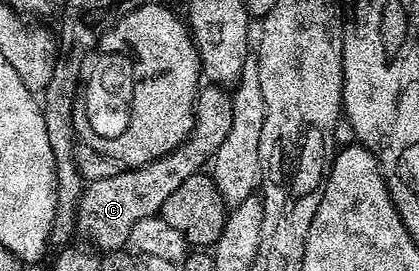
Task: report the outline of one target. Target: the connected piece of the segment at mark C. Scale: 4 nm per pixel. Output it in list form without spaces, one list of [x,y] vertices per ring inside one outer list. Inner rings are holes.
[[[207,85],[200,90],[199,94],[195,96],[195,110],[193,112],[194,123],[191,129],[190,135],[187,136],[186,139],[183,140],[181,145],[177,145],[173,148],[173,150],[168,153],[168,155],[162,155],[159,159],[154,159],[153,161],[149,161],[144,165],[144,167],[137,167],[134,169],[121,169],[117,175],[117,177],[101,177],[101,181],[93,181],[92,183],[87,183],[83,189],[83,195],[79,199],[78,204],[75,208],[75,218],[73,220],[74,226],[77,228],[78,234],[79,231],[84,235],[86,242],[88,244],[94,245],[100,252],[106,253],[108,251],[117,251],[123,248],[126,248],[131,241],[131,234],[133,233],[133,225],[137,225],[137,221],[141,221],[145,217],[149,217],[150,215],[159,215],[163,210],[163,205],[165,203],[166,198],[170,196],[170,194],[174,193],[175,190],[181,186],[184,181],[189,177],[193,177],[194,175],[200,174],[210,164],[211,160],[215,158],[215,154],[217,153],[217,149],[221,149],[221,141],[225,141],[225,137],[229,134],[229,125],[233,125],[233,105],[231,104],[231,95],[228,94],[224,88],[216,87],[214,85]]]

